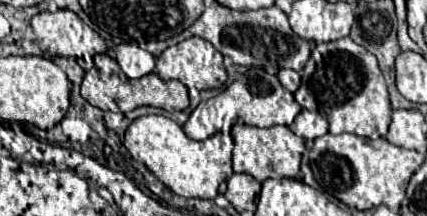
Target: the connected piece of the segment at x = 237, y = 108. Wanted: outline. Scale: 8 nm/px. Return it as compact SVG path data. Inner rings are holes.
M248 69L238 81L234 81L220 95L208 99L208 101L202 101L192 111L188 121L184 123L184 133L190 139L198 139L198 141L218 135L220 131L222 133L228 131L232 137L234 125L254 125L254 127L290 125L294 121L294 117L300 113L300 109L302 107L294 101L294 95L280 85L276 75L268 75L264 69Z

